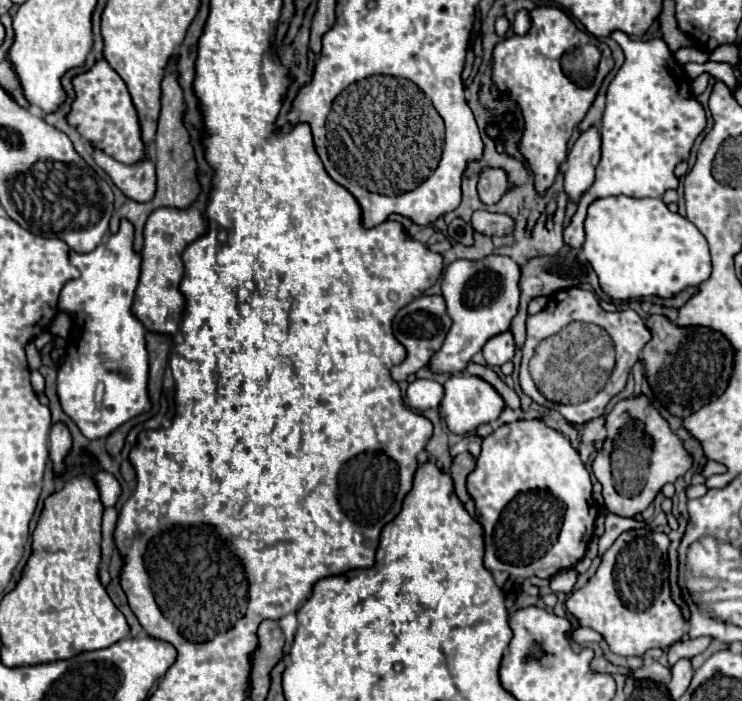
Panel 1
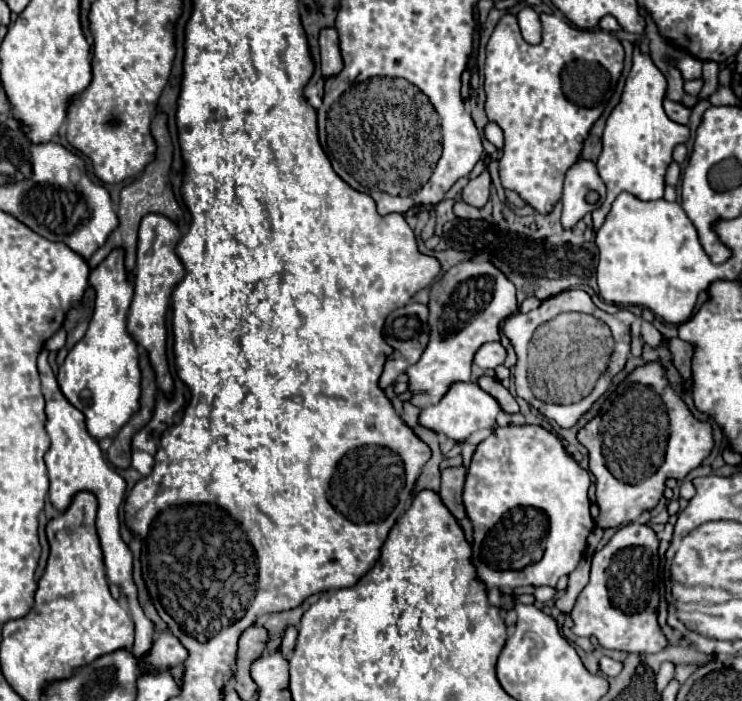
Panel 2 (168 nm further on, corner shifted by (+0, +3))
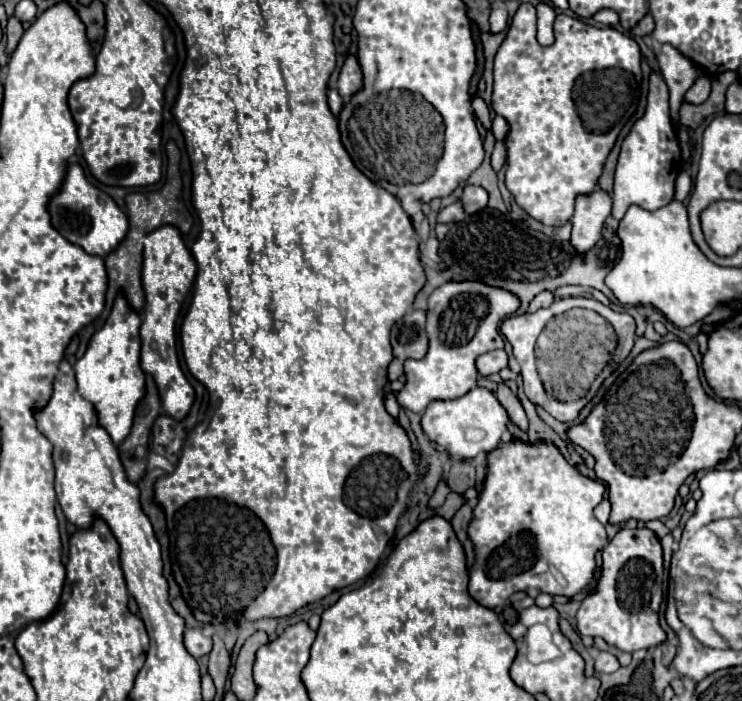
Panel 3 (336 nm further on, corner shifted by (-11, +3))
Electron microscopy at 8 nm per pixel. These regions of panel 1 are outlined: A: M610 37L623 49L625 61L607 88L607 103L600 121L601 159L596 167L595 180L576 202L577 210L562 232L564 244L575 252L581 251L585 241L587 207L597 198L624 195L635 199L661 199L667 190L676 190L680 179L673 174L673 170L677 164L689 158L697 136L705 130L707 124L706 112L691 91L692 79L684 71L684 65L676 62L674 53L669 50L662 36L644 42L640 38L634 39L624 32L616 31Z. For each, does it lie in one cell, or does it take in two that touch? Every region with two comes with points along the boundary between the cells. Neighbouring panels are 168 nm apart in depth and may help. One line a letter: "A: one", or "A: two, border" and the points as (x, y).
A: one

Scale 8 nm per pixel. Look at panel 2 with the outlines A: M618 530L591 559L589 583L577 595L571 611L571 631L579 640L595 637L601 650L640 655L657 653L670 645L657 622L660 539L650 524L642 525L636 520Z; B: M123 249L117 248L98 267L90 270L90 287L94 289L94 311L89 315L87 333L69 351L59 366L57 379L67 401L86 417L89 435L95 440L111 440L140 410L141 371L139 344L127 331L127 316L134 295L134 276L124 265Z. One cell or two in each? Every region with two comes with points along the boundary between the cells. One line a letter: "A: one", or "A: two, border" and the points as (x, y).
A: one
B: one

